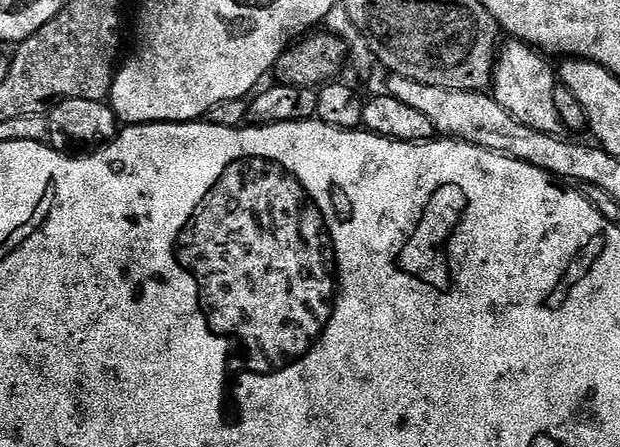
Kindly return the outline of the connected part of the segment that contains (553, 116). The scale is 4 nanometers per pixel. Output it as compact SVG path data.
M507 39L502 42L495 58L495 76L493 78L493 96L513 119L533 127L535 131L558 134L561 126L557 115L557 103L553 103L553 91L557 84L557 73L538 48L524 41Z

